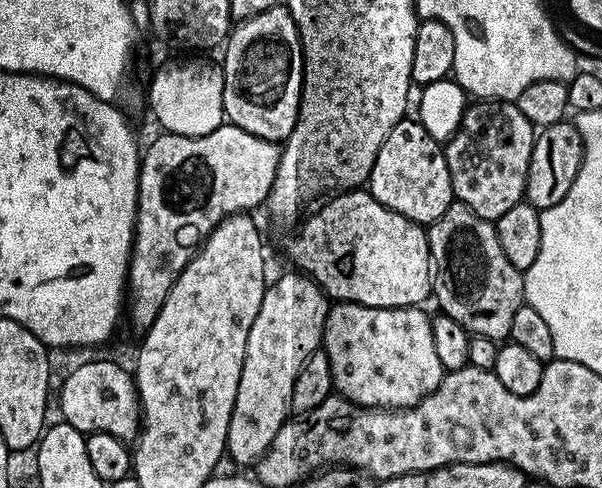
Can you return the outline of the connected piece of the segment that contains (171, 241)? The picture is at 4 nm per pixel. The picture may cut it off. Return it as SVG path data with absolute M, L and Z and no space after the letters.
M224 122L212 133L201 137L185 137L164 131L151 145L146 145L139 162L139 205L135 215L135 241L131 247L131 264L127 267L125 312L139 334L153 326L153 318L161 310L173 282L199 251L207 235L228 216L250 213L250 208L266 205L267 195L277 176L280 145L273 140L257 138L249 130Z

